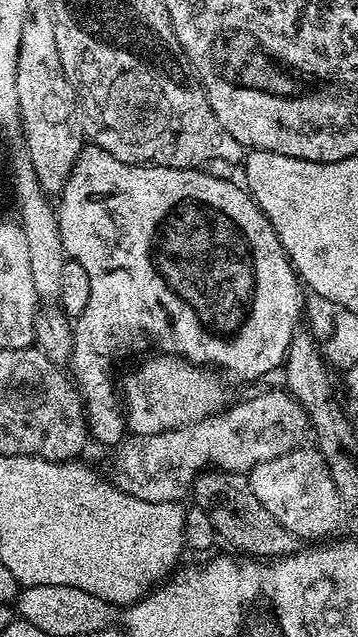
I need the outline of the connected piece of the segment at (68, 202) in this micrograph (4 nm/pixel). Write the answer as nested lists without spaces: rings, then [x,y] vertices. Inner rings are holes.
[[[84,146],[62,192],[58,193],[57,200],[59,200],[57,215],[63,251],[70,259],[76,260],[81,270],[85,270],[89,280],[89,300],[85,302],[83,313],[74,317],[73,320],[69,376],[83,401],[87,417],[87,431],[94,443],[96,440],[99,444],[118,446],[125,439],[125,413],[116,391],[114,394],[111,388],[109,376],[115,360],[129,355],[130,352],[147,354],[154,349],[151,348],[154,344],[159,344],[160,353],[181,356],[190,360],[192,364],[210,366],[215,370],[224,368],[229,375],[236,376],[239,380],[259,380],[262,376],[269,375],[274,368],[276,371],[282,365],[287,356],[287,347],[293,330],[300,327],[299,315],[303,312],[305,288],[299,277],[295,275],[291,259],[281,246],[269,218],[260,210],[246,187],[239,185],[238,188],[233,181],[222,180],[219,176],[210,176],[207,170],[198,168],[161,168],[146,164],[126,164],[113,158],[113,154],[109,154],[106,147]]]

